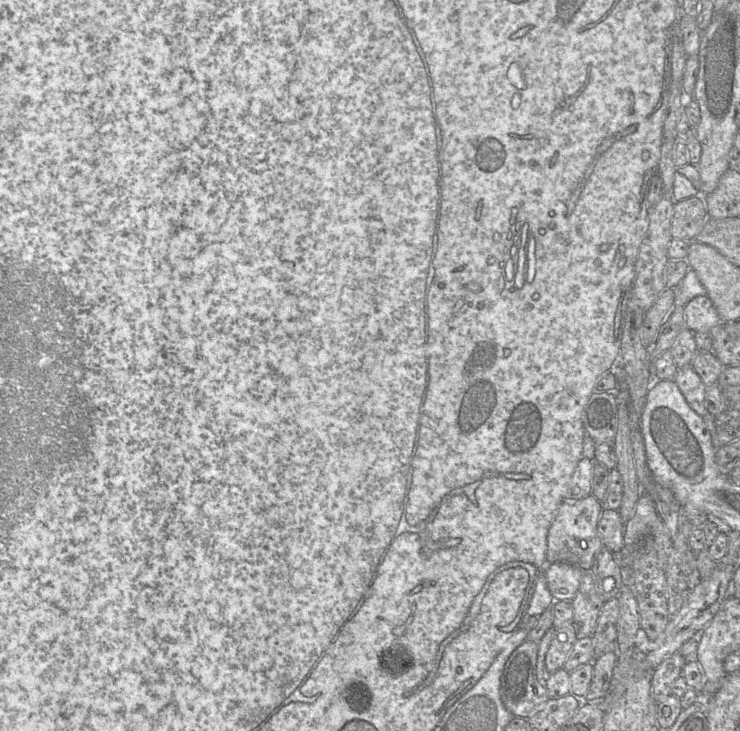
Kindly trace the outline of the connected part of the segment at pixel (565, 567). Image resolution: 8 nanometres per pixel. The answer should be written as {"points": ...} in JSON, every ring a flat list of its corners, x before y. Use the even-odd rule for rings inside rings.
{"points":[[554,562,546,565,544,574,554,601,572,601,579,589,583,570,565,562]]}

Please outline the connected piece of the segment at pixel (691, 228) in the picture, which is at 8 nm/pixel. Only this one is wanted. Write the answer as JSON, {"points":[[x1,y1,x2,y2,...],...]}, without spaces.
{"points":[[693,196,675,202,671,225,672,238,694,241,708,219,703,196]]}

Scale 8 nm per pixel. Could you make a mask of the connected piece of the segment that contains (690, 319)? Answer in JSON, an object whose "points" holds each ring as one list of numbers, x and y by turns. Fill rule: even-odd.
{"points":[[707,295,697,296,684,307,686,327,693,333,710,332,722,320]]}

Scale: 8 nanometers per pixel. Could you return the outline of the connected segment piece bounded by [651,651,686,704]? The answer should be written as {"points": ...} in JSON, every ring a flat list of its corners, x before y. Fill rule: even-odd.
{"points":[[678,651,666,658,655,669,652,674,651,692,656,704,663,702,672,694,672,685,682,675,685,665,686,661]]}

